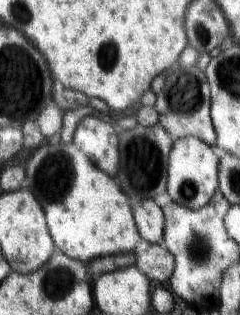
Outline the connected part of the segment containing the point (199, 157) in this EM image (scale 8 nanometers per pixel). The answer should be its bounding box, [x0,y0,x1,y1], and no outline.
[166,136,218,210]

